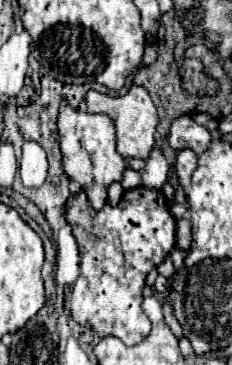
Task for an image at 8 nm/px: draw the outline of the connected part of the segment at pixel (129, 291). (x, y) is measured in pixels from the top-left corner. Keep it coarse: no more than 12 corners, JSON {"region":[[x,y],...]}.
{"region":[[157,189],[67,221],[81,273],[71,317],[129,347],[149,335],[145,277],[175,247]]}

